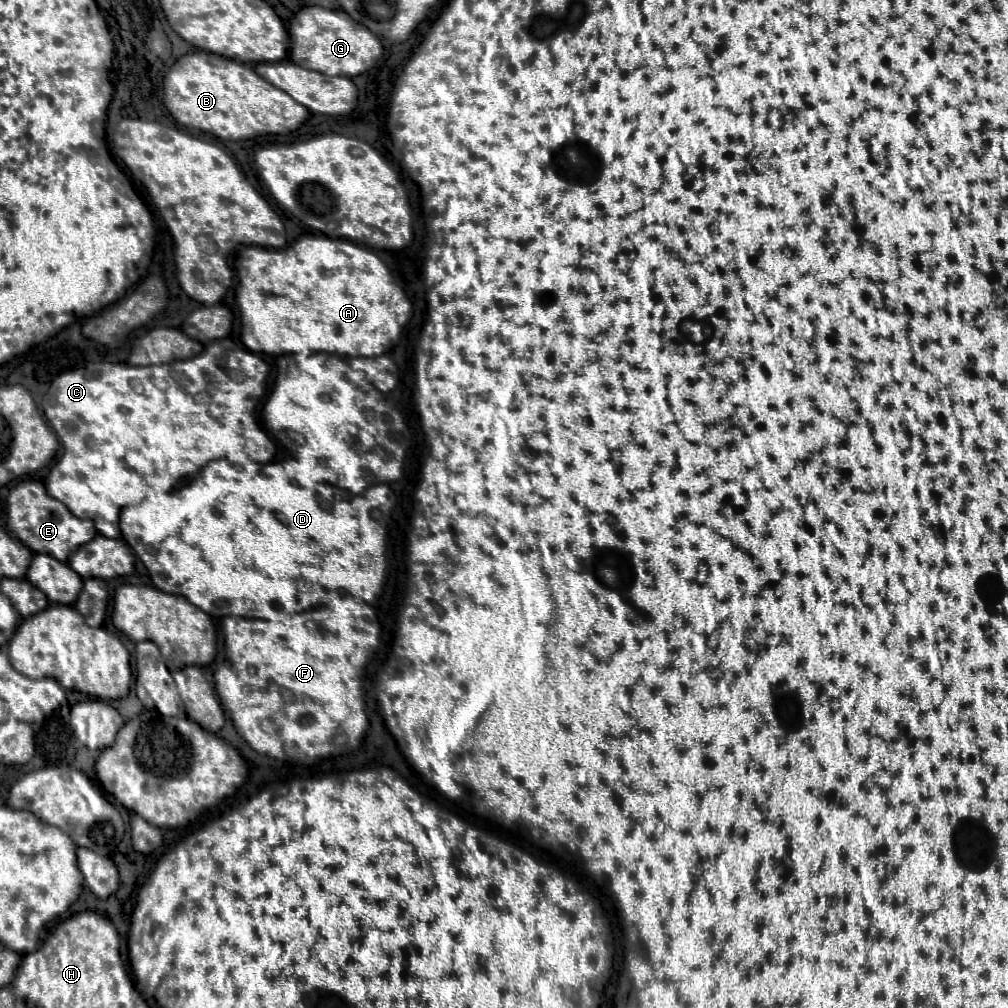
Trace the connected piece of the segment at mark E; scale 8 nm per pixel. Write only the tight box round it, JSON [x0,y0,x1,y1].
[7,480,97,560]

